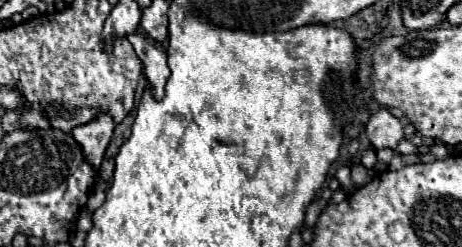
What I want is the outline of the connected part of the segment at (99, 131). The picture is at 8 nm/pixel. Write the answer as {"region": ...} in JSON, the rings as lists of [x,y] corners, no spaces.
{"region":[[[99,112],[95,120],[71,130],[73,138],[77,138],[77,142],[81,142],[83,150],[85,150],[85,158],[89,158],[89,162],[93,162],[95,168],[99,168],[99,164],[103,160],[105,148],[113,136],[113,128],[115,128],[115,122],[113,122],[111,114]]]}

